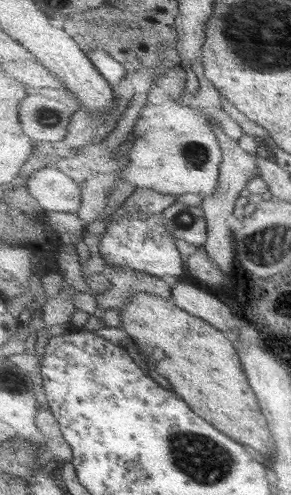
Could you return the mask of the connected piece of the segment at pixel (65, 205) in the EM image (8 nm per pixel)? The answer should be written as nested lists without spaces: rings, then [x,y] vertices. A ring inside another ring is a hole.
[[[49,165],[26,174],[21,194],[32,195],[45,212],[78,213],[83,206],[80,184],[57,166]]]

